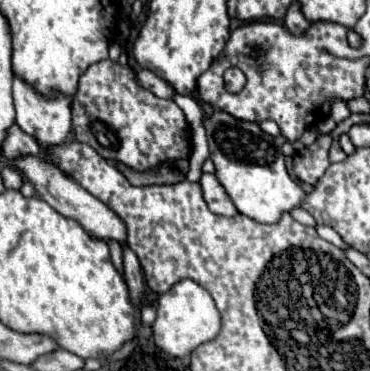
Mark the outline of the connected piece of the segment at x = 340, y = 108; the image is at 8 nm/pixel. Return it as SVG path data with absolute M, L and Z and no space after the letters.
M331 100L331 118L333 118L335 122L345 120L349 114L351 114L351 112L349 112L349 108L347 108L347 104L345 104L343 100Z

